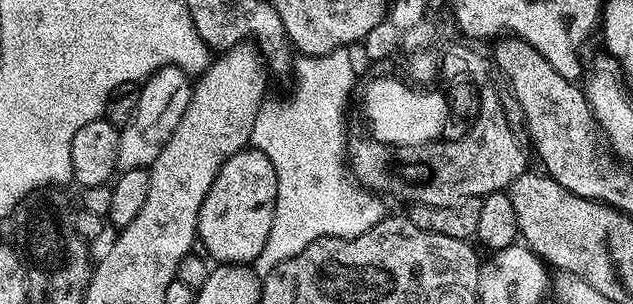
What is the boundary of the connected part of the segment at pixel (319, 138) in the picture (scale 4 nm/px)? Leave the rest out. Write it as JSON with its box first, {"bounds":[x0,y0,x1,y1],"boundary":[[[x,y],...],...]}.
{"bounds":[250,47,385,278],"boundary":[[[341,47],[324,56],[300,55],[300,60],[295,64],[295,89],[291,97],[288,100],[264,99],[253,122],[250,147],[265,154],[265,158],[273,162],[273,170],[277,170],[277,202],[273,226],[269,230],[269,238],[265,238],[261,254],[253,261],[253,267],[260,277],[266,278],[282,260],[301,254],[305,246],[322,236],[340,236],[350,240],[377,226],[377,222],[385,218],[382,199],[366,190],[347,185],[349,174],[345,169],[345,145],[349,140],[349,128],[347,132],[343,125],[343,111],[347,108],[347,95],[355,84],[355,64],[347,52],[350,51],[346,47]]]}

